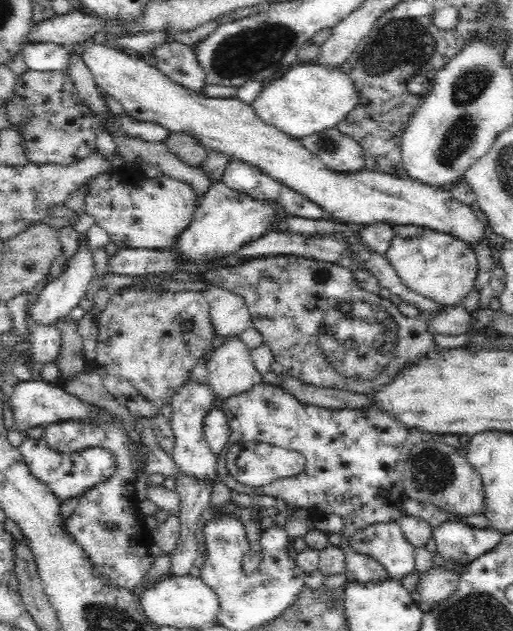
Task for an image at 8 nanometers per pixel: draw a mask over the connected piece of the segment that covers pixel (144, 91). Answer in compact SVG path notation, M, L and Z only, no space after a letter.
M92 40L81 44L78 52L96 85L108 97L116 99L132 120L156 122L175 134L194 138L208 153L221 153L232 160L258 167L264 175L308 198L338 223L386 224L393 228L416 226L456 237L472 251L486 237L486 225L469 205L452 197L450 188L434 189L408 177L400 179L366 169L360 173L331 170L298 139L258 119L251 105L237 97L226 98L221 94L208 97L192 93L137 54Z

